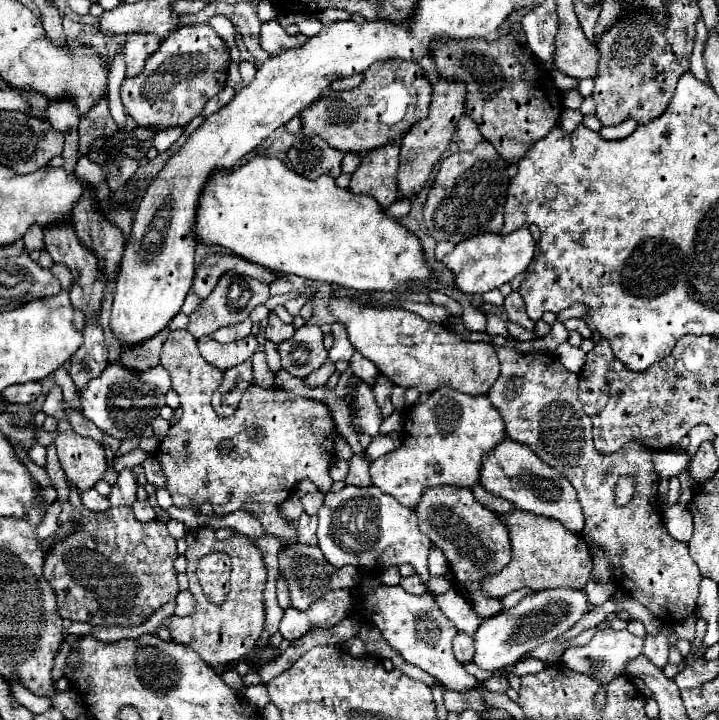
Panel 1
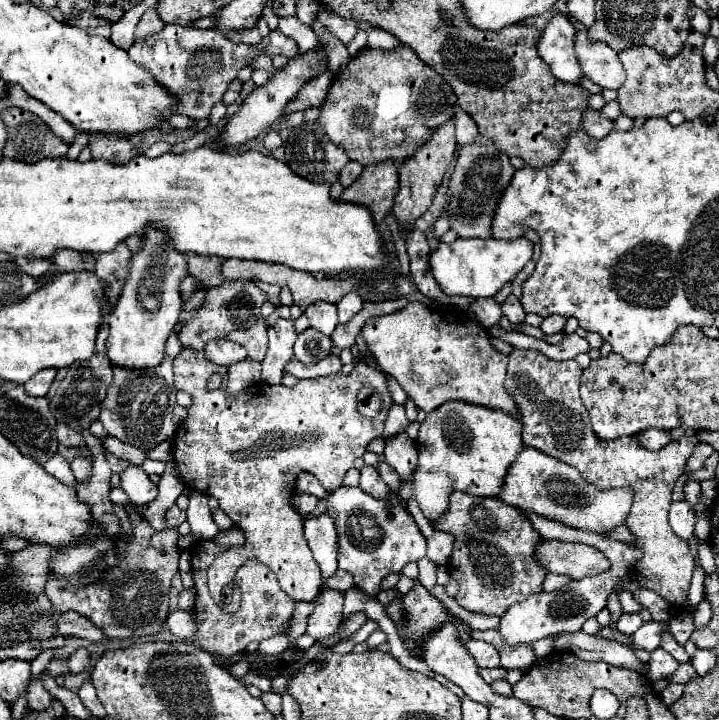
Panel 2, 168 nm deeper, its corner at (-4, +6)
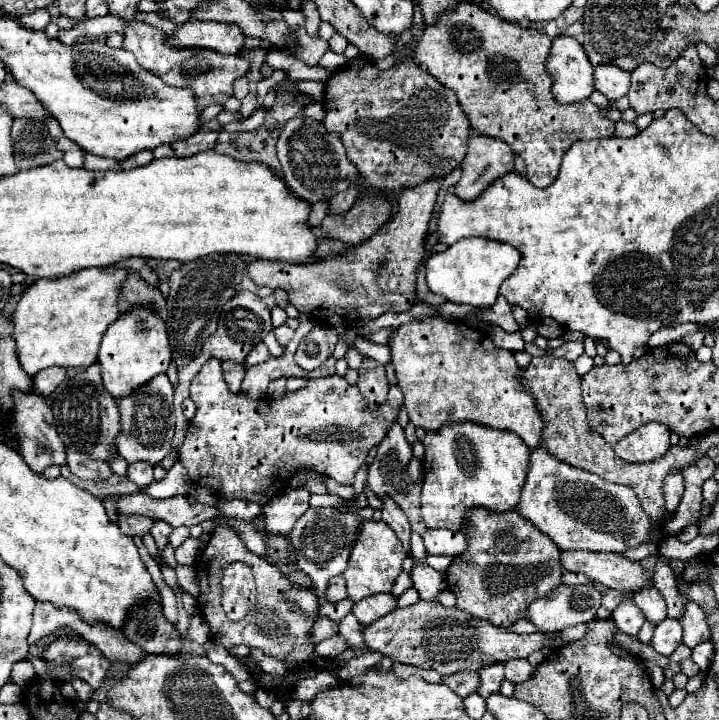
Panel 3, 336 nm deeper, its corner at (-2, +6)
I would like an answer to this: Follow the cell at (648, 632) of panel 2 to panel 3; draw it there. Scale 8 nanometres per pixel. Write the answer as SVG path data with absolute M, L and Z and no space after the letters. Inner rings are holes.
M664 618L660 624L656 624L650 646L662 656L670 656L678 648L680 642L682 642L680 622L676 618Z

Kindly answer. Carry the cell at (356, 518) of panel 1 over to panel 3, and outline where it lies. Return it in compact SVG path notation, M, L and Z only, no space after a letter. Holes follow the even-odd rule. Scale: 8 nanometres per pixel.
M362 520L358 526L358 538L354 542L354 548L348 558L348 568L344 570L346 586L348 586L348 598L352 602L358 602L366 596L378 594L378 592L390 592L394 586L394 580L402 572L402 562L406 558L406 550L394 530L390 530L382 520Z

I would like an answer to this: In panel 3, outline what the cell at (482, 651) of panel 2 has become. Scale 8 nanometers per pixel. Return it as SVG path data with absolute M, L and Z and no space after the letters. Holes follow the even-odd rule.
M492 662L492 664L486 664L480 668L480 688L478 688L478 694L482 698L486 698L490 692L498 692L500 690L500 684L504 680L504 662Z

